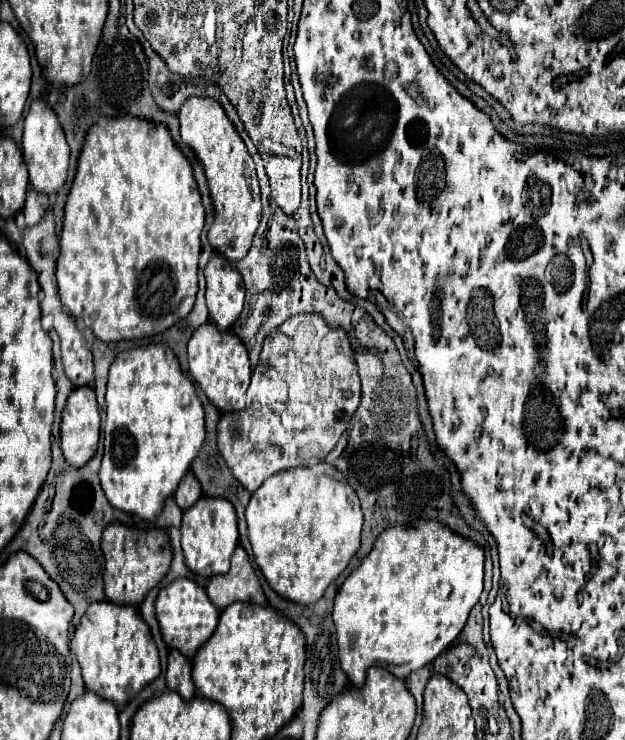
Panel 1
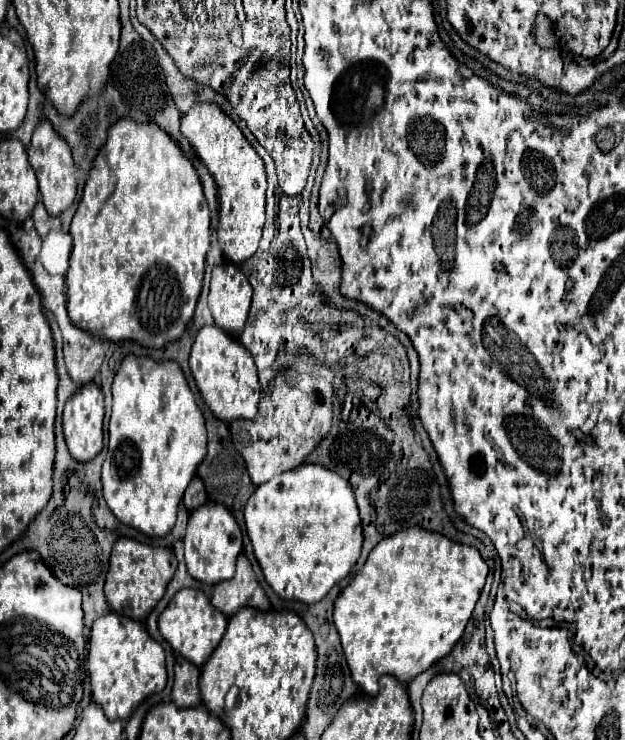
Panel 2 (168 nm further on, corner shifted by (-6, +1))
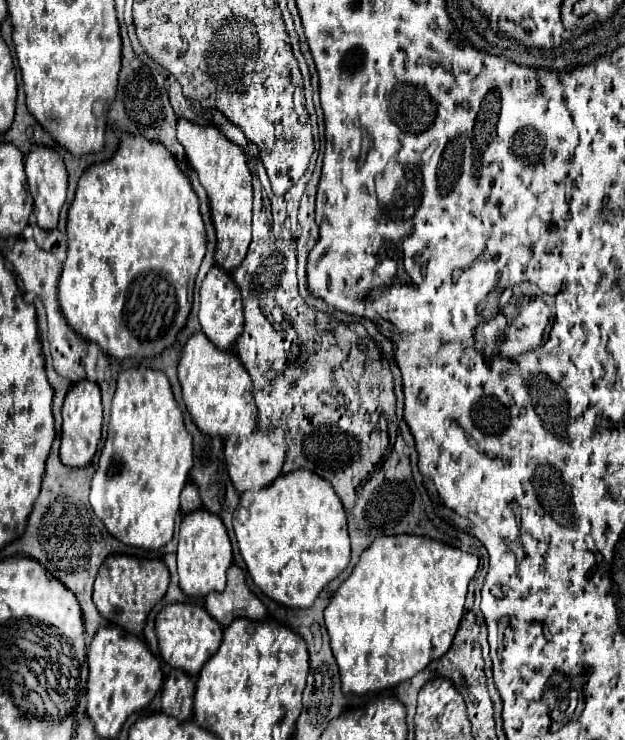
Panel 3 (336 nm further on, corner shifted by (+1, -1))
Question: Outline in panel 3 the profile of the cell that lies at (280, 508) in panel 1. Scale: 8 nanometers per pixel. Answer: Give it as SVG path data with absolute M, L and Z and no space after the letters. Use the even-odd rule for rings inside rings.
M314 472L282 474L266 488L242 494L232 522L254 584L288 608L310 608L322 588L350 562L346 512L330 484Z

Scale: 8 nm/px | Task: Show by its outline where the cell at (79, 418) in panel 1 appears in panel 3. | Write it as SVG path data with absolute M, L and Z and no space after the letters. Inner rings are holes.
M90 380L76 382L70 392L66 394L62 406L62 444L60 444L60 460L66 466L88 466L98 452L98 444L102 438L102 400L100 400L100 386Z

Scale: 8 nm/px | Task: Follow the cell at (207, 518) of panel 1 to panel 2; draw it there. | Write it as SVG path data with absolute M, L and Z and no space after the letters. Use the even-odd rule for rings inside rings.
M205 502L205 506L199 506L189 514L187 534L183 538L185 542L185 562L187 572L207 584L217 584L221 580L229 580L235 574L235 558L243 548L241 542L241 528L233 514L215 502Z

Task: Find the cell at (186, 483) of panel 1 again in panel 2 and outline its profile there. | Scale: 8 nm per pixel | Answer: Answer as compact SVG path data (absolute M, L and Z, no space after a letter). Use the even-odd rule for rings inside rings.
M195 476L195 478L189 482L187 490L185 490L183 504L185 504L185 508L187 508L187 510L195 510L195 508L199 508L199 506L201 506L201 504L205 504L205 502L207 502L205 484L201 482L201 478L199 478L199 476Z

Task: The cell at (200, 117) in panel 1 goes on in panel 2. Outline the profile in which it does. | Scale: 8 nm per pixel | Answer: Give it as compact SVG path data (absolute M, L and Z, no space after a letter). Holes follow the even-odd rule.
M197 102L181 120L181 134L187 136L219 188L219 244L223 254L241 264L251 258L259 246L265 224L265 164L247 142L239 126L213 102Z

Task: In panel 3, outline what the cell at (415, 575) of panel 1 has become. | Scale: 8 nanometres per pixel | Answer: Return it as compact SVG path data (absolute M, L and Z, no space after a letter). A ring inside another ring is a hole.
M384 536L370 544L348 580L334 592L324 610L332 652L340 668L342 692L364 696L392 688L424 670L432 660L446 654L464 612L468 582L476 574L478 558L460 548L424 536Z

